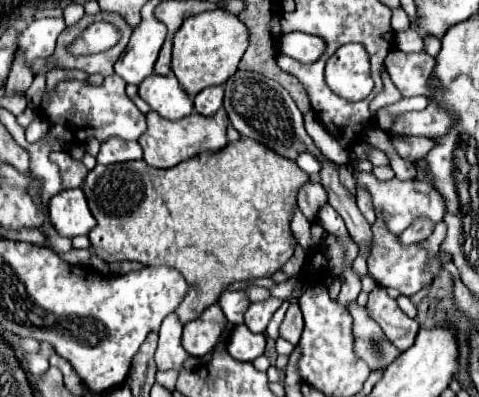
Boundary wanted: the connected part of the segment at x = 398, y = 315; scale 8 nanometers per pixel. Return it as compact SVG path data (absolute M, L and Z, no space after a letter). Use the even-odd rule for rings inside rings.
M376 286L370 292L368 304L366 304L370 316L382 326L386 338L402 352L406 348L410 348L414 344L414 338L418 334L418 322L408 318L396 304L396 300L392 300L386 294L386 288Z

